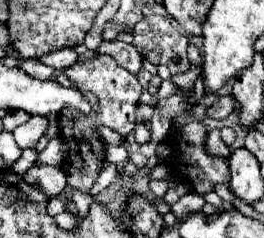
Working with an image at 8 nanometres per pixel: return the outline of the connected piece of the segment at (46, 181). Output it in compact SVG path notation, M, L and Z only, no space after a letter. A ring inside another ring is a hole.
M35 163L31 169L27 169L27 173L23 175L23 179L29 183L29 185L35 185L39 187L49 199L59 195L67 183L65 183L65 173L61 167L53 167L53 165L41 165L41 163Z

